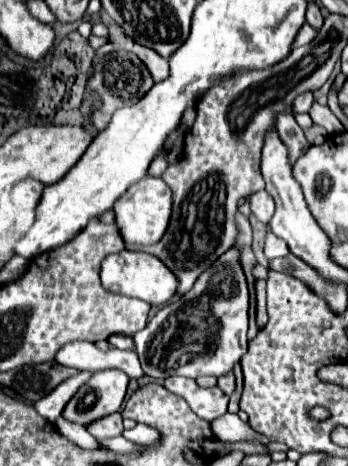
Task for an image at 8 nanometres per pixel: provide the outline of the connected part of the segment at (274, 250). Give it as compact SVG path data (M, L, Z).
M270 230L266 234L266 244L264 244L264 254L268 260L272 258L278 258L278 256L286 256L288 254L288 246L284 244L284 240L276 238Z

